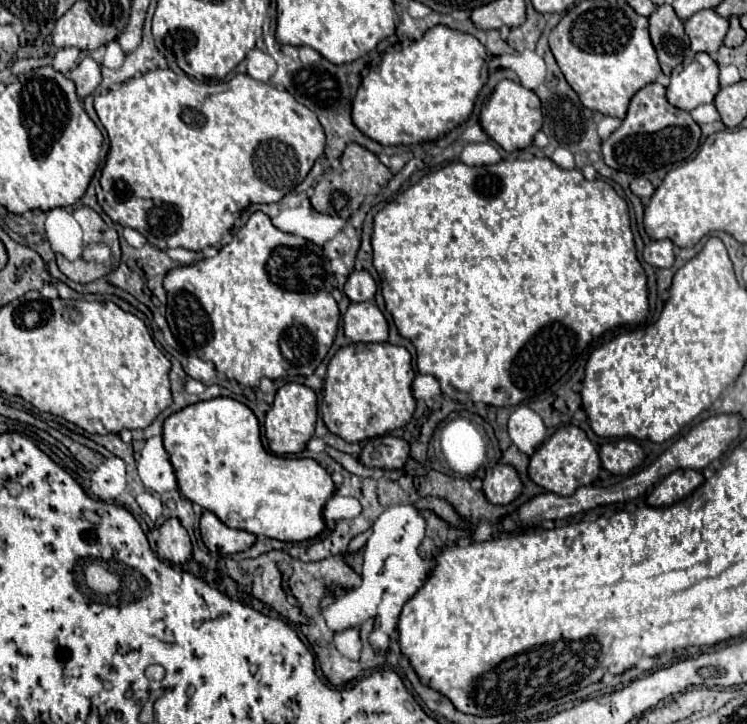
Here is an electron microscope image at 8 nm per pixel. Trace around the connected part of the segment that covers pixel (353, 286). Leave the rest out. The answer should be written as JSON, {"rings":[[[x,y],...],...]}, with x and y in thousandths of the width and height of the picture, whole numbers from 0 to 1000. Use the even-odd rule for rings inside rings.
{"rings":[[[473,374],[465,383],[462,405],[470,416],[499,416],[499,410],[505,405],[502,385],[497,383],[494,374]]]}

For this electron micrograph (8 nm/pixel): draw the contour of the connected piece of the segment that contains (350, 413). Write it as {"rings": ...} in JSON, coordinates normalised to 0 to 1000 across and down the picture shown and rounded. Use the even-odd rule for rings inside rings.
{"rings":[[[470,474],[456,479],[438,507],[430,576],[438,593],[462,609],[489,609],[542,590],[556,568],[550,543],[550,490],[523,474]]]}

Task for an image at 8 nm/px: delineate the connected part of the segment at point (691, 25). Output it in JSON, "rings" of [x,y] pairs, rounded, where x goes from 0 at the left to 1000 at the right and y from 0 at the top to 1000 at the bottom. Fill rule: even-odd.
{"rings":[[[941,12],[928,23],[917,26],[917,43],[925,54],[925,68],[930,73],[944,70],[957,76],[960,68],[968,62],[968,51],[976,40],[976,29],[960,21],[954,12]]]}

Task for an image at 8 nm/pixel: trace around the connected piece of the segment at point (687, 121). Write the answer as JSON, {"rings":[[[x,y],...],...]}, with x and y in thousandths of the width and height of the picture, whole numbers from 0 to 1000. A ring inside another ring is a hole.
{"rings":[[[871,115],[861,120],[842,142],[839,162],[831,175],[807,195],[810,225],[826,236],[845,242],[866,242],[882,231],[898,231],[922,220],[936,203],[938,178],[922,153],[901,148],[890,134],[890,120]]]}

